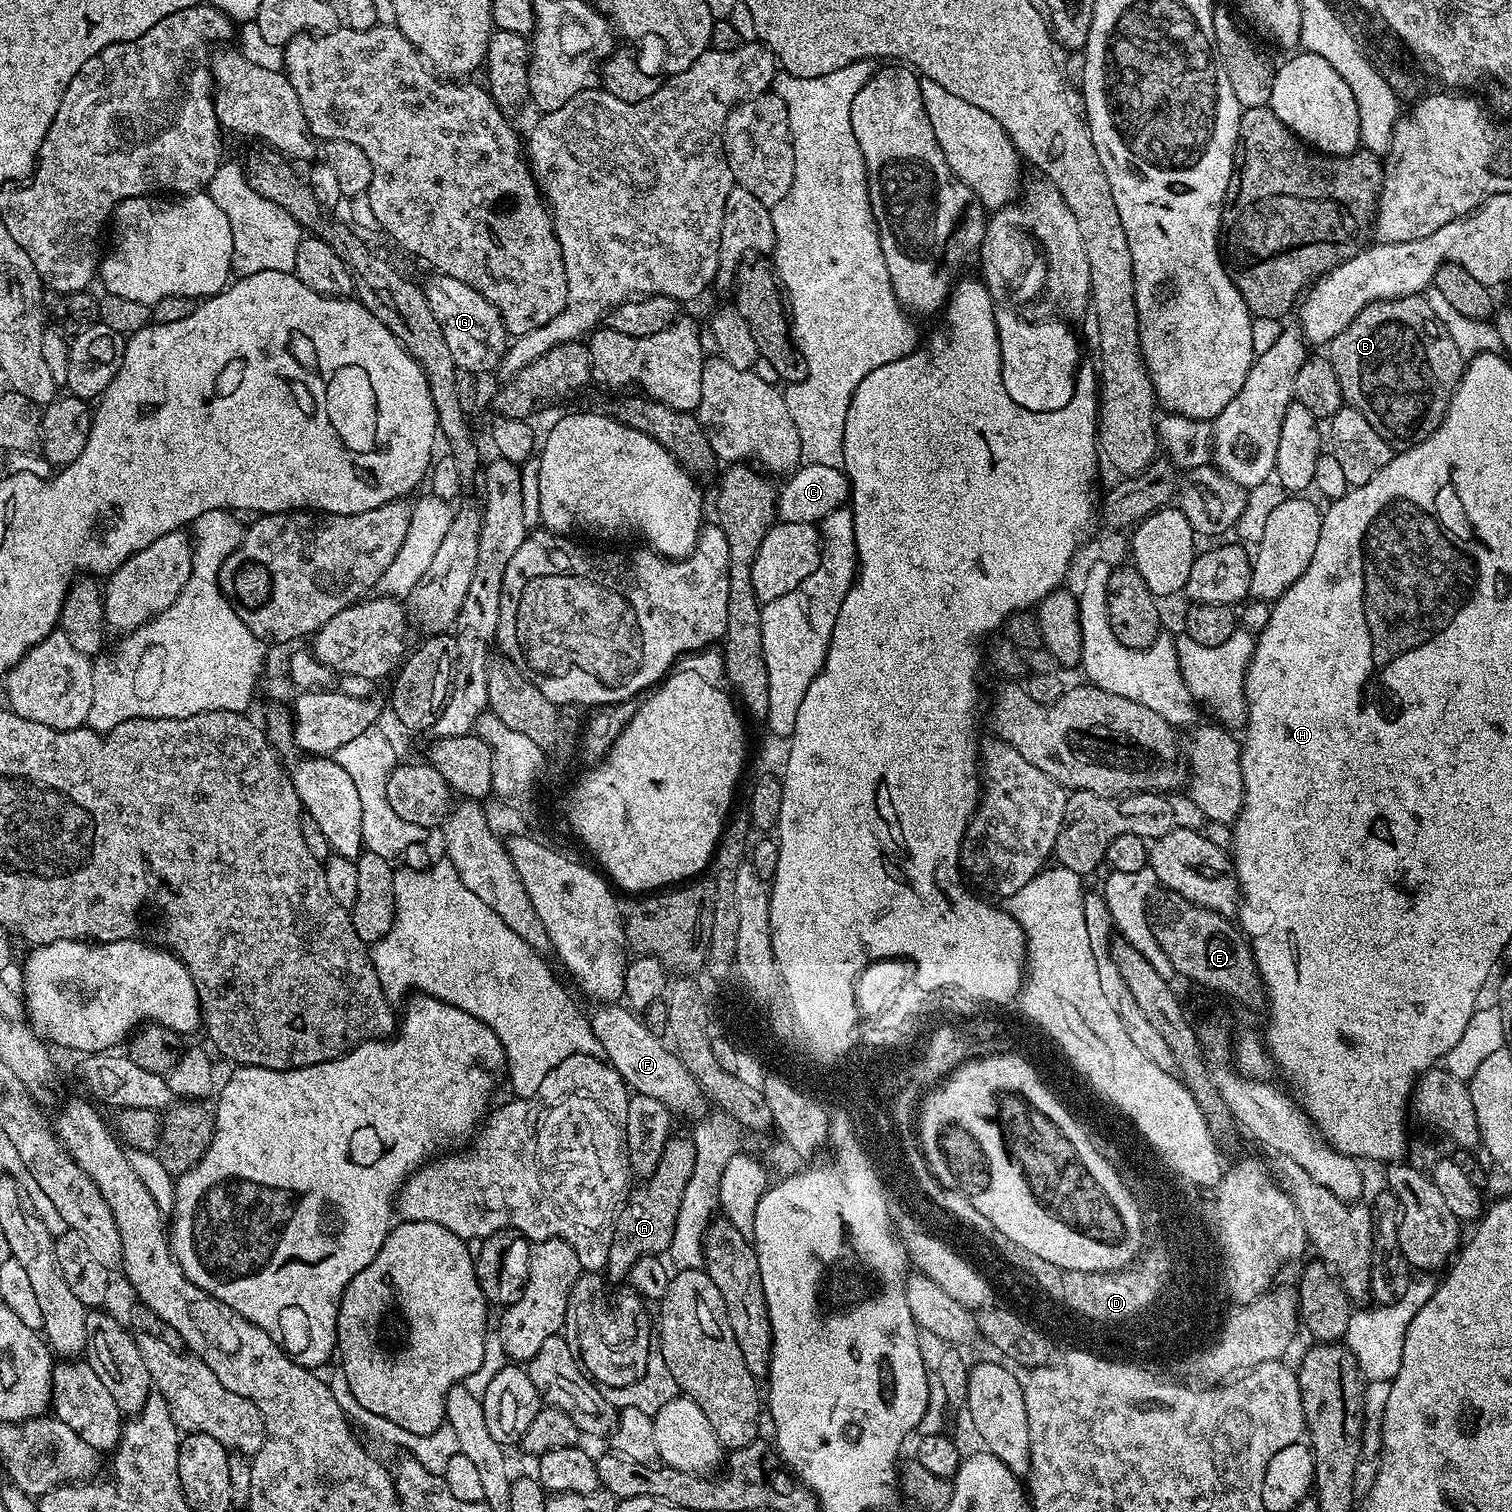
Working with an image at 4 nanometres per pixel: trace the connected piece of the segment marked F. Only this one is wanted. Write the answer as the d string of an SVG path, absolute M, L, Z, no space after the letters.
M619 1003L605 1004L597 1007L597 1012L590 1016L592 1033L596 1036L599 1049L602 1052L604 1050L607 1063L611 1064L633 1093L662 1102L673 1114L685 1112L692 1116L702 1111L706 1096L694 1074L663 1039L650 1034L643 1019L635 1011L620 1007Z

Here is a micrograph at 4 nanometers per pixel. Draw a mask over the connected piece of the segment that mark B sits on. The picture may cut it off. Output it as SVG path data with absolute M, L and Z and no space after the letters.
M1420 294L1368 304L1342 334L1327 345L1326 355L1338 376L1343 403L1357 408L1393 450L1412 448L1434 434L1448 413L1448 404L1466 367L1466 358L1458 346L1454 346L1454 338L1450 338L1438 314L1430 310L1428 299Z

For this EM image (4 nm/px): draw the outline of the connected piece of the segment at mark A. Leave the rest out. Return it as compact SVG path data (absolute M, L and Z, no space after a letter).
M673 1135L668 1141L666 1150L662 1152L662 1162L658 1162L654 1174L641 1183L644 1185L637 1192L635 1189L629 1195L628 1203L618 1214L606 1269L609 1281L627 1281L628 1272L634 1266L634 1262L638 1262L638 1258L667 1253L671 1238L674 1237L675 1222L678 1219L683 1190L686 1188L694 1164L695 1146L691 1139L687 1135Z

